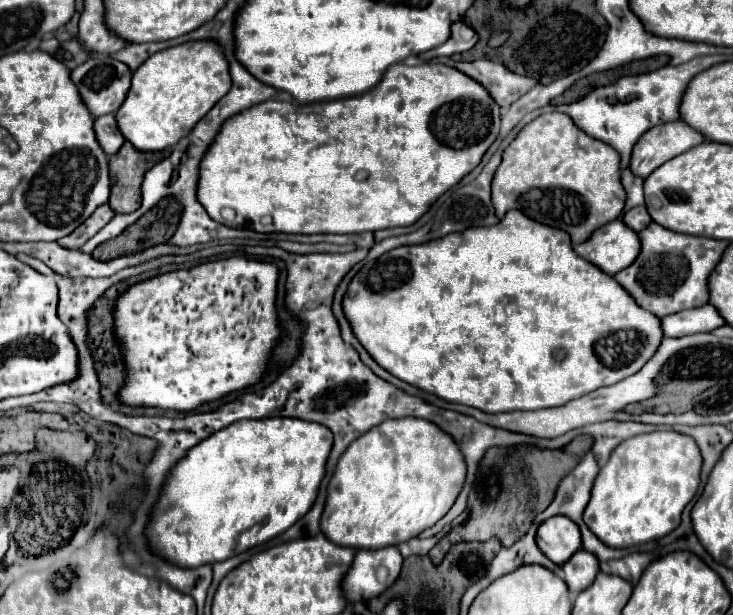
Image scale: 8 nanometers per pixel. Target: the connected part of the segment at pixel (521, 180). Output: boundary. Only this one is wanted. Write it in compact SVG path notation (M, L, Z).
M541 114L505 148L491 182L491 202L497 218L515 208L541 224L565 230L573 244L585 242L593 230L615 220L625 206L619 154L581 132L567 114Z

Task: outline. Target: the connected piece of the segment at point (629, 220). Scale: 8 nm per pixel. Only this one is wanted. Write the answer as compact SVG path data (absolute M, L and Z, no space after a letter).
M637 206L637 208L631 208L629 212L623 214L623 222L625 222L631 230L641 232L643 228L647 228L647 226L651 224L651 218L649 218L645 206Z

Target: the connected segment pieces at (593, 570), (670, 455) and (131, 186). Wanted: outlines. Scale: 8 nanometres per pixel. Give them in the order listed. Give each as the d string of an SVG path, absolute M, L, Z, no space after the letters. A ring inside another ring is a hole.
M579 550L561 568L563 568L563 580L569 588L569 592L579 594L587 586L591 586L591 582L595 580L595 576L599 572L599 560L593 554Z
M657 430L633 436L631 440L619 444L615 452L611 452L609 462L601 468L599 476L595 478L591 500L583 512L583 522L609 548L629 548L635 544L663 538L665 534L669 534L679 526L683 508L697 492L699 472L701 472L701 454L691 436L669 430Z
M129 142L111 156L111 198L109 206L117 214L131 214L141 206L141 182L145 172L161 160L159 152L139 152Z

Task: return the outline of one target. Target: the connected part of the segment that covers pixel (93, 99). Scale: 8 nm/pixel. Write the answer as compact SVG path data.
M101 54L101 56L91 56L87 62L77 66L75 70L71 70L71 80L77 86L91 116L99 118L103 114L113 114L119 110L119 106L123 104L125 94L131 86L131 70L123 62Z

